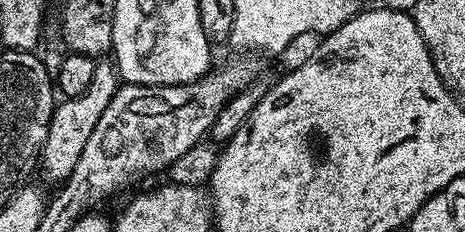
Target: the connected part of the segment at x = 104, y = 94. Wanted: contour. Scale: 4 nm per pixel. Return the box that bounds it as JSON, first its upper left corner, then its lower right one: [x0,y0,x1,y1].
[38,59,121,183]

